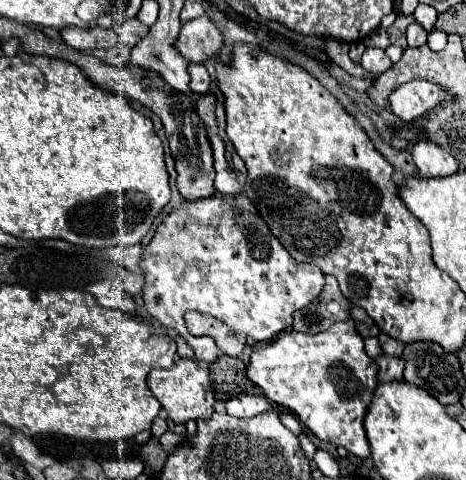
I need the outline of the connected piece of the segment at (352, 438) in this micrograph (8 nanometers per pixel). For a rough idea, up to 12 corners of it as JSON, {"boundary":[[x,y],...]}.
{"boundary":[[351,319],[253,347],[247,379],[371,455],[377,365]]}

